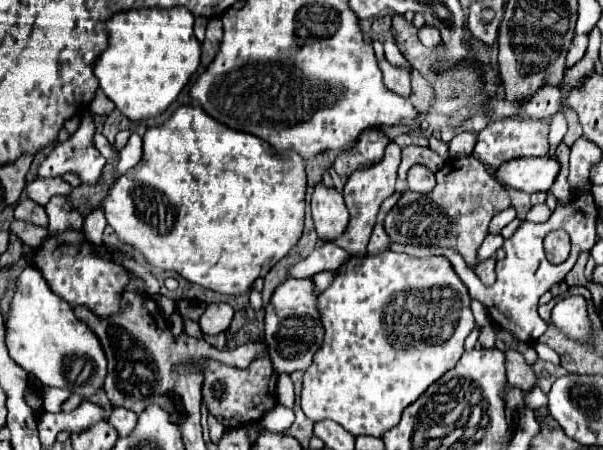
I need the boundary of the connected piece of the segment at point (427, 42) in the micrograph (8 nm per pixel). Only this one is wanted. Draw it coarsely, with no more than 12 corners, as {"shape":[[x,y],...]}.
{"shape":[[422,26],[420,42],[434,48],[442,42],[436,28]]}

